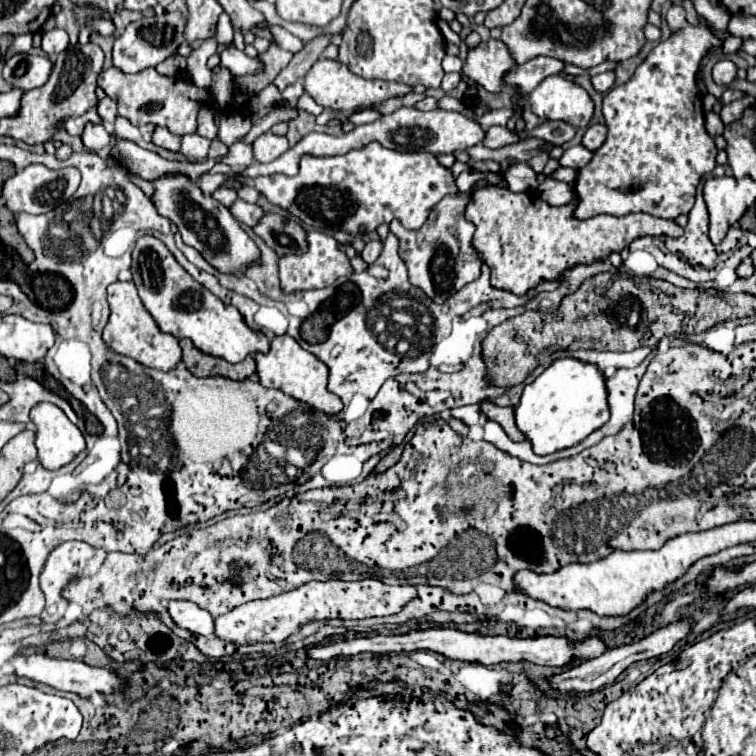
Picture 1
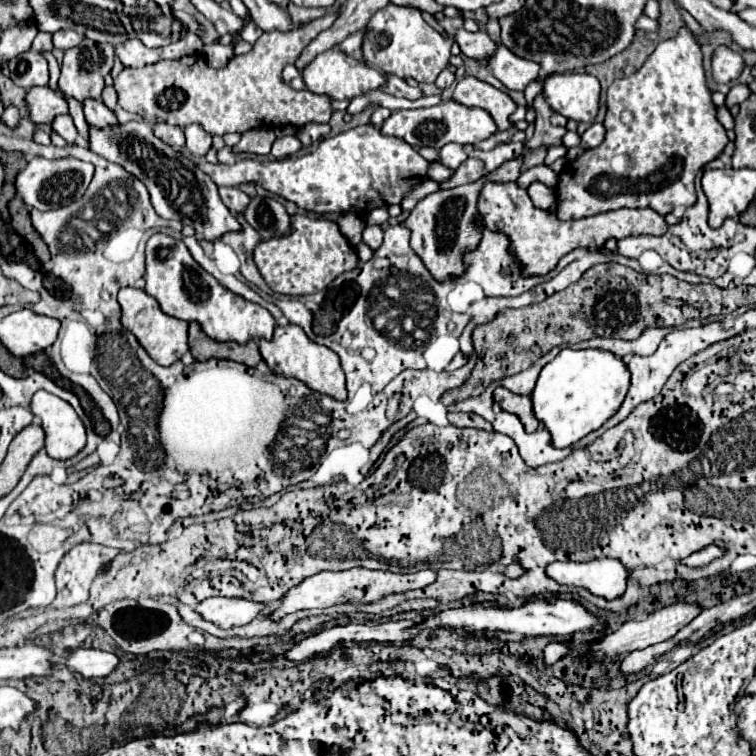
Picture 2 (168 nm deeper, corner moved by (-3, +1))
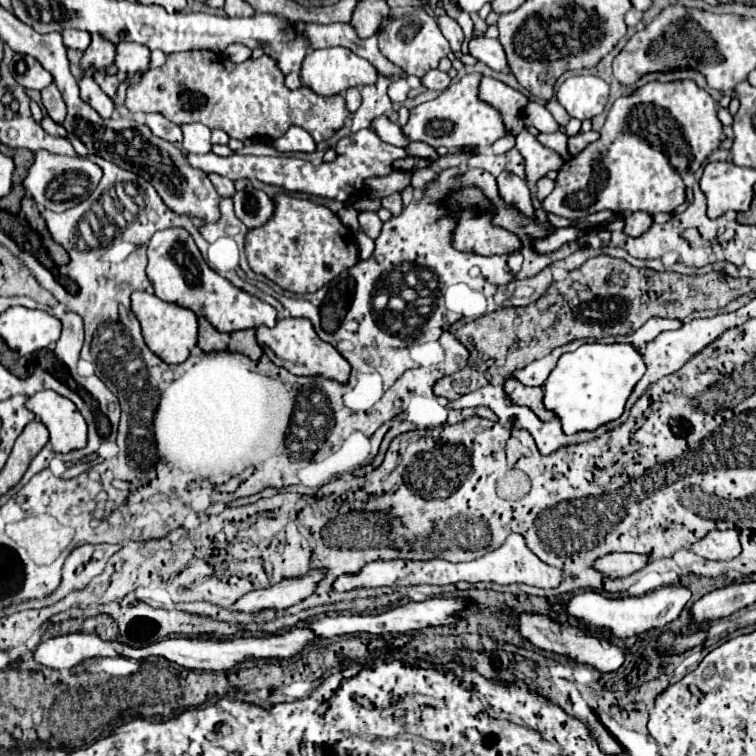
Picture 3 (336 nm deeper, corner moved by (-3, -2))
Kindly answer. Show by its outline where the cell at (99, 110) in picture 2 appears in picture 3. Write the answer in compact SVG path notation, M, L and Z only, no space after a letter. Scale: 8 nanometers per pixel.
M83 76L79 78L79 88L81 88L81 100L91 104L103 118L109 118L115 110L113 100L99 88L93 76Z

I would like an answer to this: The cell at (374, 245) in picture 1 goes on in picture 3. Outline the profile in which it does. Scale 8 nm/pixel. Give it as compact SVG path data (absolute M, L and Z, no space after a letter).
M359 212L359 224L361 224L361 230L367 236L371 236L373 240L379 236L381 226L383 226L383 222L377 216L377 212Z

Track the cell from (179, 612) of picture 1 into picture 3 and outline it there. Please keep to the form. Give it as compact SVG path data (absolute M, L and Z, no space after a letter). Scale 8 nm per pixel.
M319 568L319 570L309 570L307 574L297 576L297 578L283 578L281 582L277 582L269 588L245 594L233 608L243 610L243 612L259 612L263 608L285 610L285 608L305 600L307 596L311 596L315 592L317 584L325 576L327 576L327 570Z

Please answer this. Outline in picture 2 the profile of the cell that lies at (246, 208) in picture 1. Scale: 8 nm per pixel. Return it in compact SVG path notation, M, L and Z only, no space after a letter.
M221 187L219 189L219 195L221 195L221 199L223 199L223 203L231 209L231 211L235 211L235 213L241 213L243 215L243 209L247 209L247 205L249 205L249 195L245 195L241 189L237 189L237 187Z

